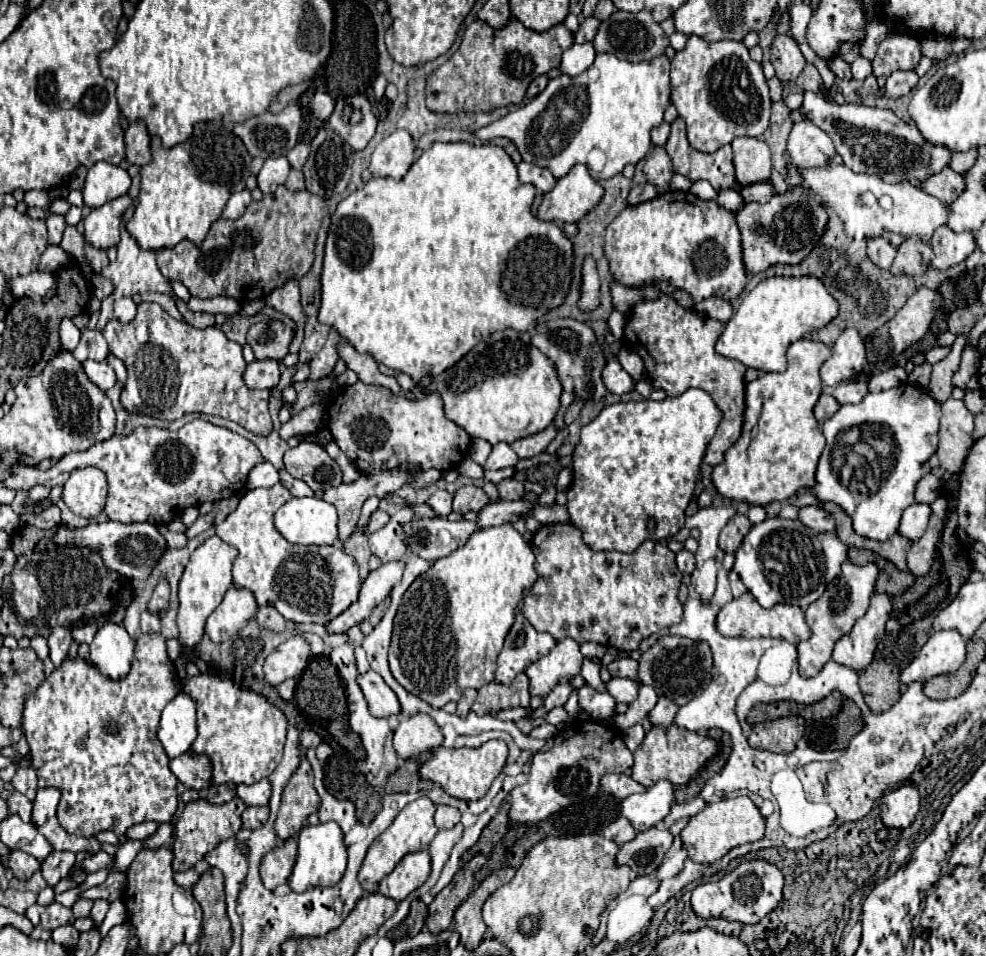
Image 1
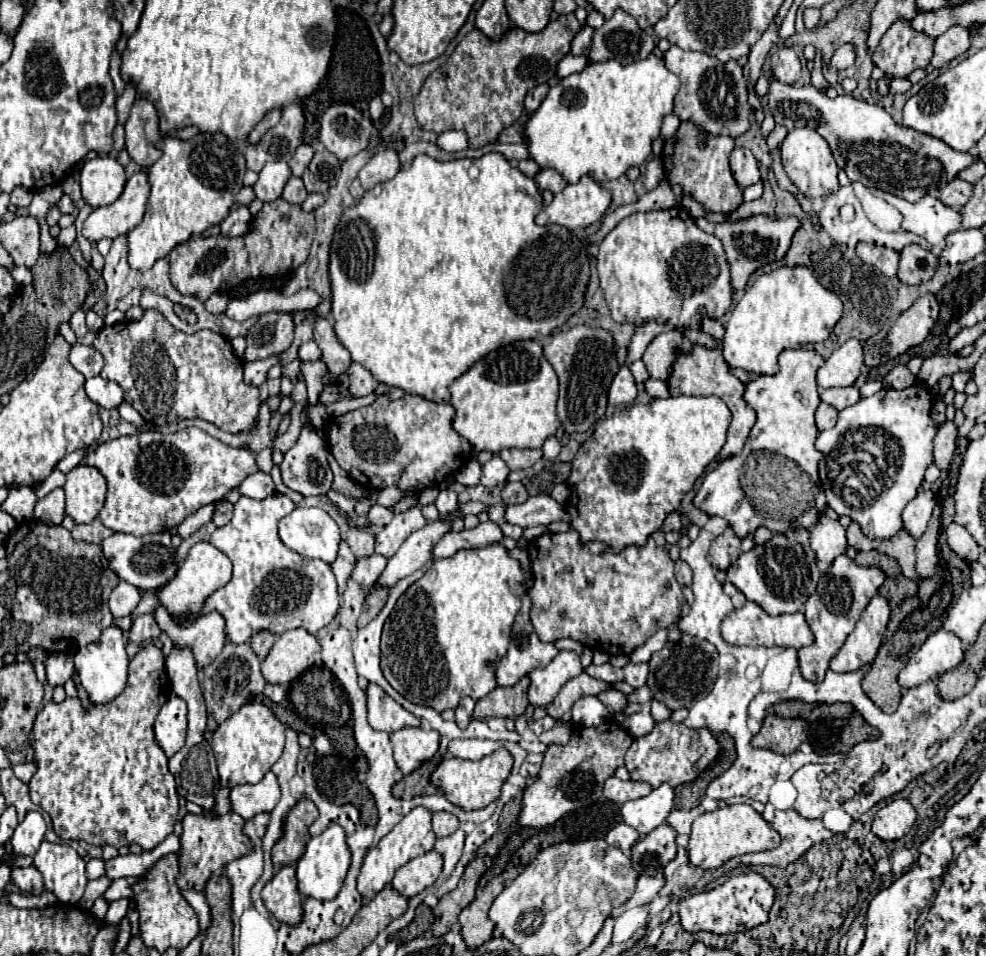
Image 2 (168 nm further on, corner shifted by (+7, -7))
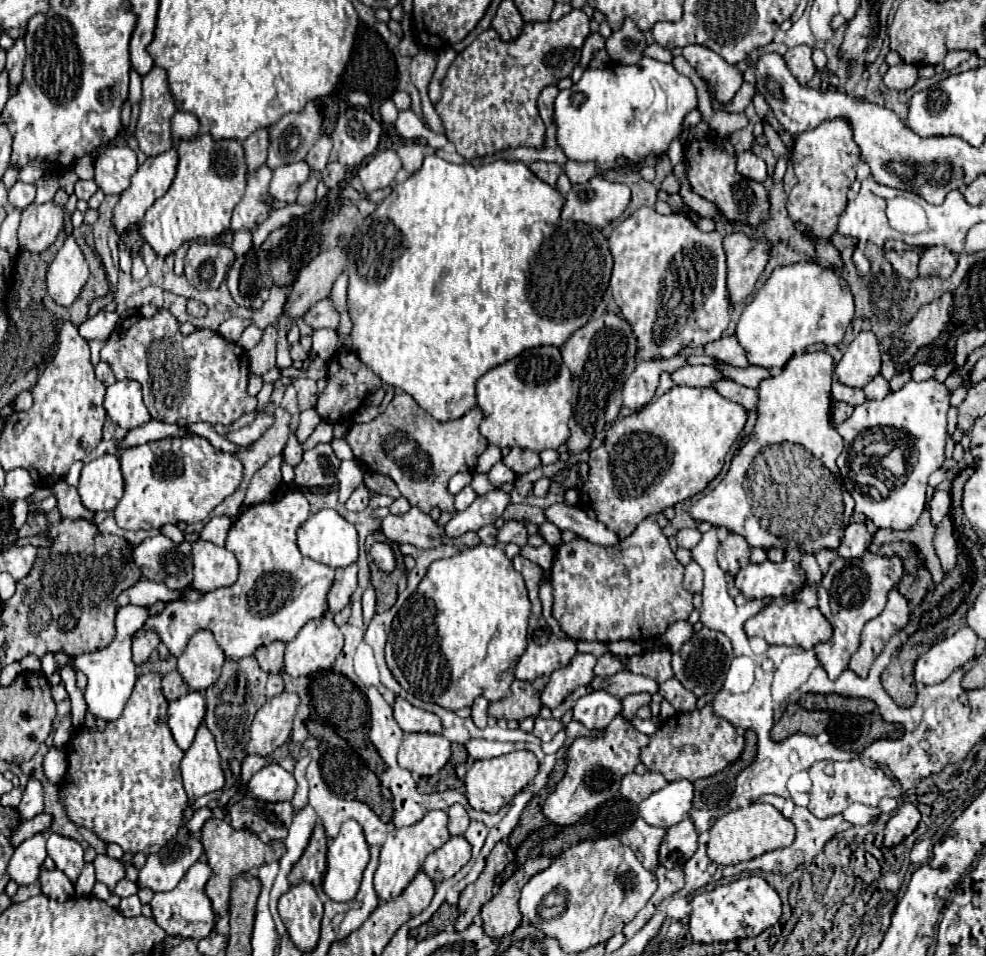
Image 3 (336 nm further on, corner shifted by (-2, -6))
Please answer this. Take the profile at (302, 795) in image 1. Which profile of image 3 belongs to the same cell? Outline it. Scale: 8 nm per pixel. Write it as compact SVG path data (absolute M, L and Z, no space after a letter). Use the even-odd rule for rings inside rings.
M317 823L307 851L303 853L303 857L299 859L299 863L293 867L289 875L289 883L299 885L307 881L313 887L319 887L323 881L325 869L327 869L327 835L323 831L323 825Z

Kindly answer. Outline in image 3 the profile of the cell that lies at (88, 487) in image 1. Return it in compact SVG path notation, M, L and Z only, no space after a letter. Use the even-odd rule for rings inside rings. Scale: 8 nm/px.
M105 453L85 463L77 489L79 489L83 505L89 511L97 513L97 511L115 509L125 489L119 457Z

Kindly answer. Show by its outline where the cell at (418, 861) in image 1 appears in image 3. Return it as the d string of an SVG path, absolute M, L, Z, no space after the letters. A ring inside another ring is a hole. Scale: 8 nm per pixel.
M457 835L451 837L443 847L439 847L425 859L423 871L435 883L439 883L443 879L453 877L469 859L471 859L471 845L463 835Z

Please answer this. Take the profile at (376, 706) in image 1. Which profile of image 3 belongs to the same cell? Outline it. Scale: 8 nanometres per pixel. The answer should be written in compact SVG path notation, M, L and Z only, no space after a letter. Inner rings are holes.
M397 697L395 705L393 705L393 713L395 713L395 719L399 721L399 727L405 733L413 733L413 731L441 733L443 731L441 719L435 713L429 713L425 709L419 709L419 707L413 707L411 703L407 703L401 697Z

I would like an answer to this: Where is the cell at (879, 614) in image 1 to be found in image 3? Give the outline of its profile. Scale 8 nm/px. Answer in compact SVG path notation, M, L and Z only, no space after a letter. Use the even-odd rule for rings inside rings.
M893 587L889 591L889 599L881 615L871 619L861 633L861 647L851 657L849 669L859 677L867 677L871 663L883 651L885 643L891 639L893 633L901 631L909 623L909 603L907 599Z

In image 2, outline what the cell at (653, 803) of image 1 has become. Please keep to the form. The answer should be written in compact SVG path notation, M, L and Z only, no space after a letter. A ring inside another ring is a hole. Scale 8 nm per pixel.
M660 784L648 796L622 804L622 818L628 826L646 836L656 826L664 824L670 810L674 808L674 790L668 784Z

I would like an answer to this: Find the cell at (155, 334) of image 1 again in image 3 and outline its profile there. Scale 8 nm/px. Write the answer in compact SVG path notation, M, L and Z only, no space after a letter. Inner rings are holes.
M159 309L153 317L127 317L119 329L107 339L107 345L101 351L101 361L107 363L117 379L135 379L143 385L143 401L153 419L163 423L191 425L197 421L209 425L231 425L243 413L253 413L257 407L257 399L247 395L249 381L249 361L245 349L237 343L223 339L217 331L201 329L193 335L183 335L179 331L179 321L167 309Z

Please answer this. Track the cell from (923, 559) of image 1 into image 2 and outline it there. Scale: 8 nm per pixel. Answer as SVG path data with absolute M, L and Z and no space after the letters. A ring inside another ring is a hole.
M940 506L934 508L934 514L928 522L922 538L916 540L916 574L920 578L928 578L934 574L938 564L938 534L940 534Z

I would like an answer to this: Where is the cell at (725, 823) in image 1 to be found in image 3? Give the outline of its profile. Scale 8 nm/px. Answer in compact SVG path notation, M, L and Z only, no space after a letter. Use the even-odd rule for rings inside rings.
M753 803L749 807L741 807L729 811L719 817L711 827L711 839L707 845L707 855L717 865L737 865L741 861L751 861L767 851L789 847L795 839L795 825L781 815L773 805Z

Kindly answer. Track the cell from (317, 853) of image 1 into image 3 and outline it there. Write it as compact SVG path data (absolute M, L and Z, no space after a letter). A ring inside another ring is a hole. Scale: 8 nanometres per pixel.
M349 819L343 823L339 835L329 841L329 853L327 853L327 871L323 877L323 891L333 899L333 901L351 901L361 885L363 871L369 863L369 845L365 841L363 829L357 821Z

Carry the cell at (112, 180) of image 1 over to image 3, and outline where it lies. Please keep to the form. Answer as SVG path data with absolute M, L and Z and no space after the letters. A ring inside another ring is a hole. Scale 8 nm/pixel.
M115 145L95 161L95 183L103 193L123 193L137 171L137 155L129 145Z

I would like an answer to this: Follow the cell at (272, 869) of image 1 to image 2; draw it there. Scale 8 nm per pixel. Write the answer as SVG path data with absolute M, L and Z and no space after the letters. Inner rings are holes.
M292 864L282 866L262 890L264 906L280 922L298 922L302 918L302 898L296 888L296 868Z

